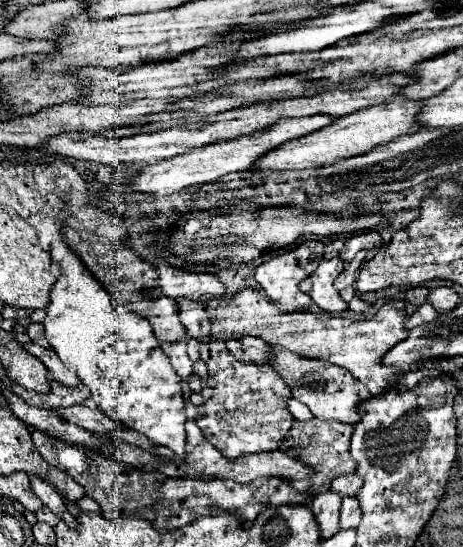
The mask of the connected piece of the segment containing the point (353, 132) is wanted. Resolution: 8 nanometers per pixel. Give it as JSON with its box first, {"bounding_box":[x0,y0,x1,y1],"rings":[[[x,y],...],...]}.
{"bounding_box":[253,98,423,170],"rings":[[[395,98],[387,104],[357,110],[353,114],[333,120],[323,130],[317,130],[313,134],[307,134],[307,136],[281,144],[279,148],[275,148],[269,154],[265,154],[263,158],[259,158],[253,168],[303,170],[303,168],[327,166],[327,164],[357,156],[357,154],[365,154],[365,152],[373,150],[375,146],[385,146],[385,142],[391,142],[393,138],[399,138],[405,134],[415,134],[415,130],[423,128],[421,124],[417,124],[417,110],[421,110],[421,100],[405,100],[405,98]]]}

